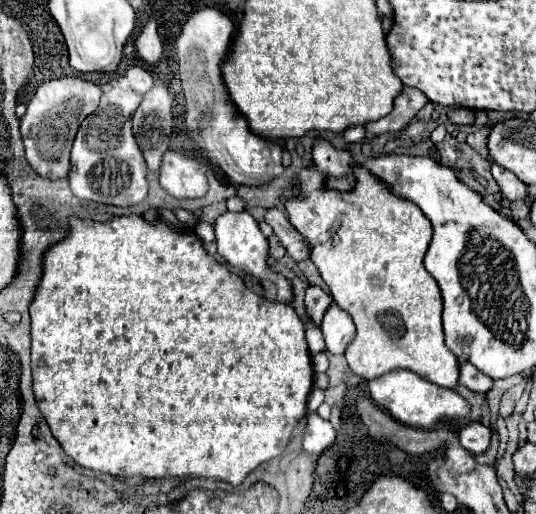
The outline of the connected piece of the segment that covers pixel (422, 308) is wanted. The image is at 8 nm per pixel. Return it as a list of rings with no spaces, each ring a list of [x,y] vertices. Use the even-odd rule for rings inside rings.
[[[316,138],[312,144],[312,166],[300,170],[296,176],[298,196],[286,200],[286,212],[292,226],[304,234],[312,254],[310,260],[318,268],[326,268],[326,284],[334,302],[346,310],[356,324],[356,338],[346,348],[346,360],[350,370],[364,378],[376,378],[386,374],[392,368],[406,368],[418,376],[444,386],[454,388],[458,384],[458,360],[446,348],[442,332],[442,294],[436,280],[426,272],[422,258],[432,240],[432,224],[424,212],[410,200],[390,192],[388,184],[382,184],[378,176],[366,172],[360,164],[354,162],[354,154],[346,148],[334,148],[328,140]],[[332,176],[354,176],[356,184],[350,192],[334,192],[326,186],[326,180]],[[384,314],[398,316],[396,326],[384,322]]]

